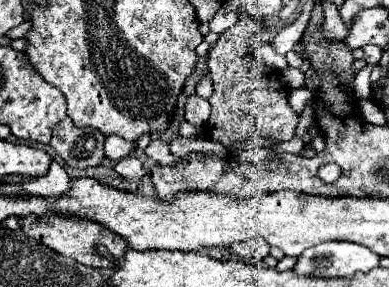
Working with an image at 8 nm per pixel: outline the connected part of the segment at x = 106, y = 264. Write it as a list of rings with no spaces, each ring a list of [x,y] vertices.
[[[47,214],[41,220],[37,216],[27,216],[27,218],[21,218],[21,228],[27,236],[43,242],[51,250],[55,250],[63,256],[69,256],[69,258],[85,264],[85,266],[91,266],[91,268],[113,268],[111,262],[97,252],[97,246],[105,246],[115,260],[123,258],[123,254],[129,250],[129,244],[125,240],[121,240],[119,234],[113,234],[107,228],[103,228],[97,222],[91,222],[91,220],[63,218],[63,216],[57,216],[57,214]]]

